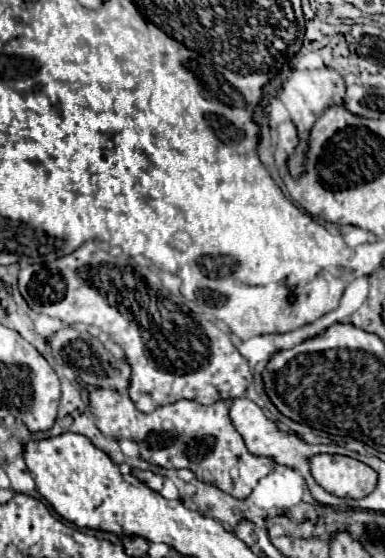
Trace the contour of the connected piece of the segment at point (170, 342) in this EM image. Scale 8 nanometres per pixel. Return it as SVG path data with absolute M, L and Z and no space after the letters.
M94 242L82 244L68 256L50 264L28 264L20 268L18 290L34 312L62 320L66 326L82 322L98 326L116 344L124 348L126 362L132 368L128 396L140 412L152 412L178 400L194 400L198 404L214 404L226 398L242 398L252 382L248 362L232 344L230 336L220 332L212 322L194 316L178 296L172 296L150 268L140 268L128 256L112 256Z

